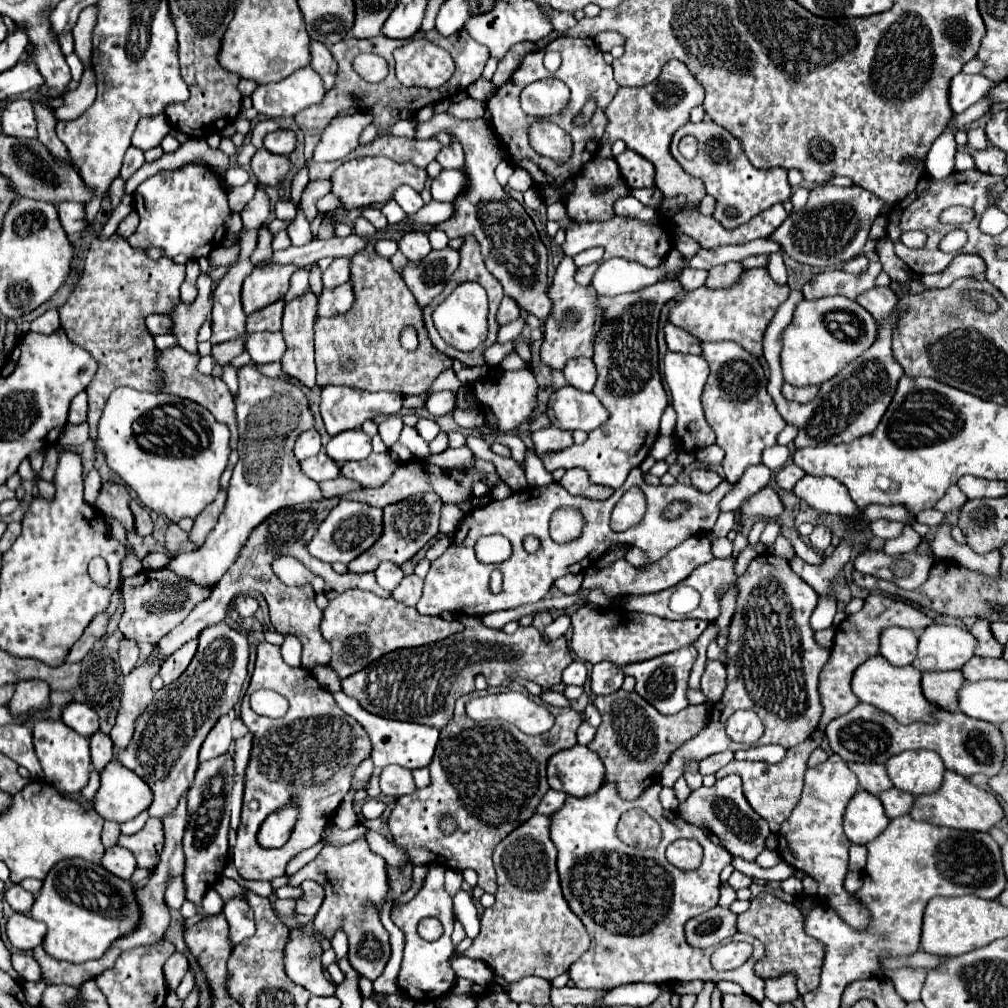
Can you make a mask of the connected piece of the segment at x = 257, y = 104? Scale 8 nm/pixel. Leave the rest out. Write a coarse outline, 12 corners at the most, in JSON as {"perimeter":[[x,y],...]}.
{"perimeter":[[306,66],[258,86],[258,114],[286,118],[320,102],[320,76]]}

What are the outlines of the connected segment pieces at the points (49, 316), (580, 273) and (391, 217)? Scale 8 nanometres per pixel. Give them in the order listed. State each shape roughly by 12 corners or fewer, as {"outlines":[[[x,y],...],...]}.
{"outlines":[[[58,310],[32,320],[32,332],[52,334],[60,328]],[[598,264],[580,266],[576,270],[576,282],[590,286],[590,280]],[[394,200],[384,204],[381,211],[389,225],[406,216]]]}

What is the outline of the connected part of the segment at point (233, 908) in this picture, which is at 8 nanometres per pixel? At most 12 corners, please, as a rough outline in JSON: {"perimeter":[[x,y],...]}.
{"perimeter":[[244,896],[224,904],[232,948],[254,934],[254,912]]}

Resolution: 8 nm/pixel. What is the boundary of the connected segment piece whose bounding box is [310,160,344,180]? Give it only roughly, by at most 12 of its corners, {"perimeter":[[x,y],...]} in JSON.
{"perimeter":[[344,160],[310,164],[310,180],[330,178]]}

